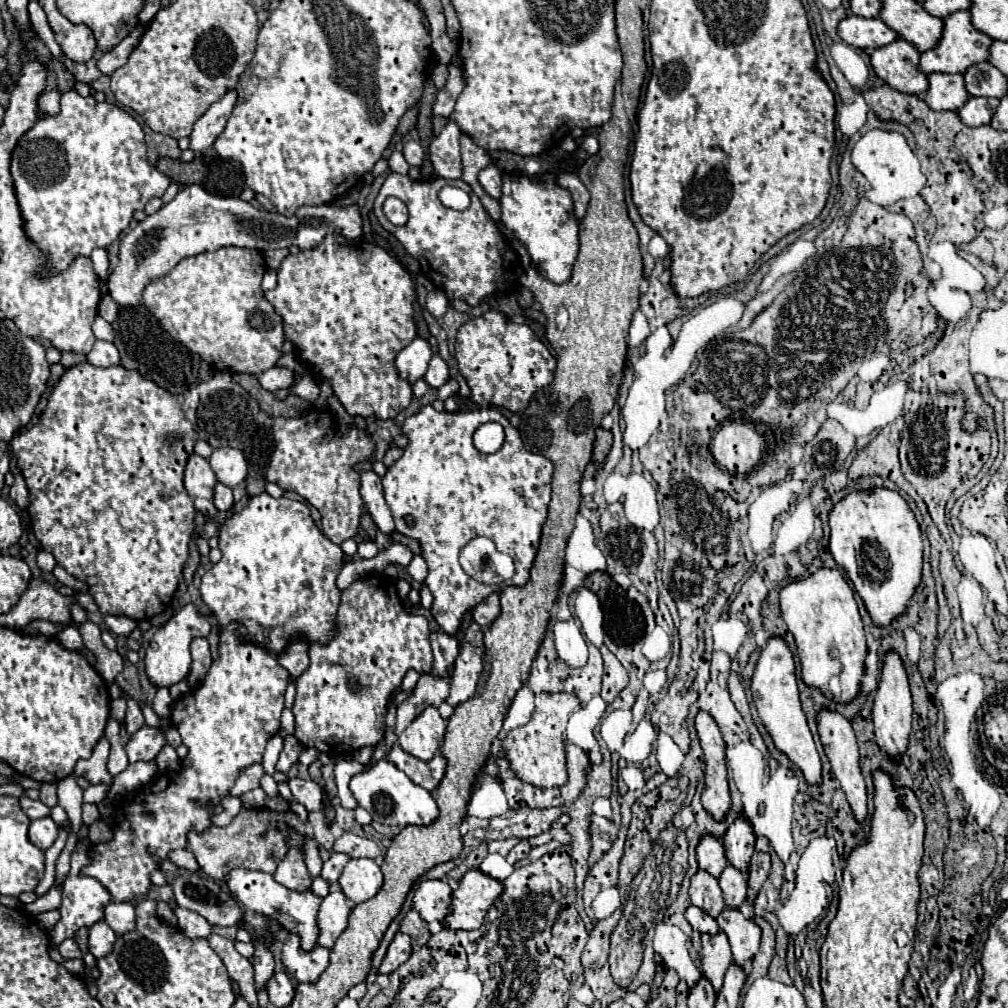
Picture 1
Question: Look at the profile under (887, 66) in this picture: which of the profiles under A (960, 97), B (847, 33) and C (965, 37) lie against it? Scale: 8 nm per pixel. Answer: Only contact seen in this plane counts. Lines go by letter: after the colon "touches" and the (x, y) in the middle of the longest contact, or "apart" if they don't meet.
A: touches (927, 86)
B: touches (884, 45)
C: touches (918, 66)

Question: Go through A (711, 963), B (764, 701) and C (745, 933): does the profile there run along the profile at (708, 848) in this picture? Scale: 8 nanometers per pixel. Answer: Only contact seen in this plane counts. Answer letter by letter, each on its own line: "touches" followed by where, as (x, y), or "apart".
A: apart
B: apart
C: apart

